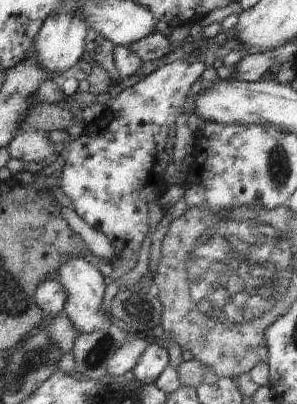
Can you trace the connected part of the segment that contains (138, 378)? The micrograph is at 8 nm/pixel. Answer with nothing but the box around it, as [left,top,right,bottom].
[132,341,169,385]

